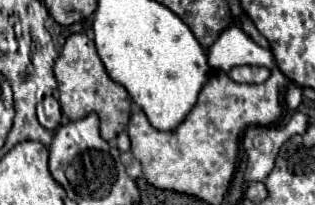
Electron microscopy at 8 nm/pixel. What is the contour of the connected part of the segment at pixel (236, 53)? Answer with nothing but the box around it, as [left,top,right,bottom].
[209,26,275,72]

